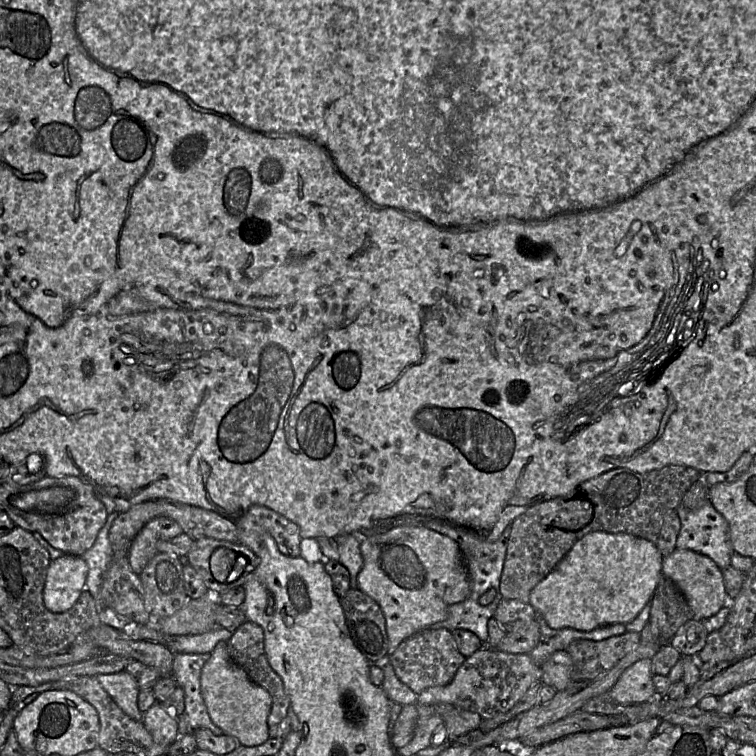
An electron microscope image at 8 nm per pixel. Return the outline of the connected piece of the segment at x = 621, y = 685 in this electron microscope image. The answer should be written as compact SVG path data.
M642 659L628 667L609 690L613 701L622 705L645 703L657 694L653 684L652 660Z

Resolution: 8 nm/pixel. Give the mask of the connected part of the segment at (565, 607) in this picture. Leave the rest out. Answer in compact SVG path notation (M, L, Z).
M589 532L580 538L530 592L528 603L553 629L591 631L612 624L628 624L650 603L662 574L664 556L657 545L628 533Z

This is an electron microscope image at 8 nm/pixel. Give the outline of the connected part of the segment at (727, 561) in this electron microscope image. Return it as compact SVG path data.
M710 499L698 509L690 510L680 505L675 509L681 521L681 529L676 542L676 549L693 550L710 557L720 569L731 565L734 553L730 541L730 528L727 520L715 509Z

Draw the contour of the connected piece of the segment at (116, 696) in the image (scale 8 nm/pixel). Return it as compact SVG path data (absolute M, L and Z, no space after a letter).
M122 671L112 674L98 674L96 678L126 715L136 721L142 721L143 714L137 705L140 688L133 675Z

